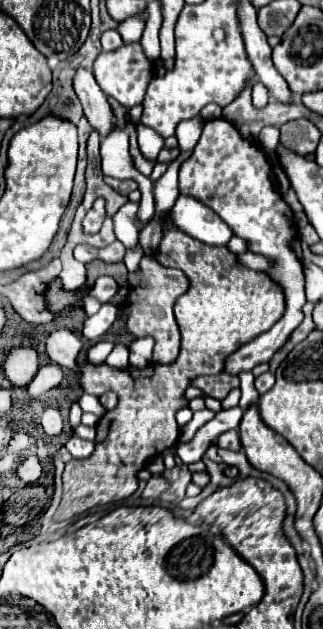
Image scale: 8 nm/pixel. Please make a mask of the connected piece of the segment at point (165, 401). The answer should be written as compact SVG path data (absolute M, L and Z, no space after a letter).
M170 217L164 221L164 231L162 231L162 241L158 245L158 251L154 253L154 259L158 263L164 263L166 267L176 267L184 271L190 279L190 289L176 301L174 305L174 315L178 321L180 335L182 335L182 347L180 355L172 365L148 365L146 369L112 369L106 363L100 367L94 367L90 363L84 363L80 369L80 383L86 393L92 395L102 395L104 391L112 389L118 393L118 405L114 411L106 413L100 423L98 423L98 433L96 433L96 449L88 459L72 459L66 463L64 469L64 495L62 503L54 515L54 521L68 521L72 517L82 515L84 511L96 507L96 505L106 505L106 503L116 503L126 497L130 497L138 489L138 471L144 469L144 463L166 451L170 445L178 441L178 425L176 425L176 411L188 405L184 399L184 389L190 385L190 381L198 375L214 375L222 373L222 361L240 345L246 341L252 341L254 335L260 335L268 331L282 315L286 309L284 303L284 291L282 287L270 279L264 271L252 271L244 265L238 263L238 255L228 251L228 247L212 247L206 245L186 233L182 233L178 227L172 225Z

